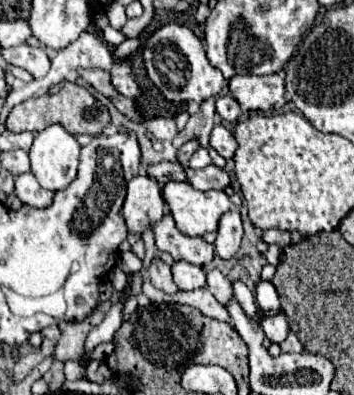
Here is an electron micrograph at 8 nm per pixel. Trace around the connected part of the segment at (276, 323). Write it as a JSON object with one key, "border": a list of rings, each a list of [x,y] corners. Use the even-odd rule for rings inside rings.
{"border":[[[261,313],[261,327],[263,327],[263,333],[265,337],[271,341],[271,343],[281,343],[285,341],[287,333],[289,333],[289,325],[287,325],[287,319],[285,319],[285,313],[269,319]]]}

